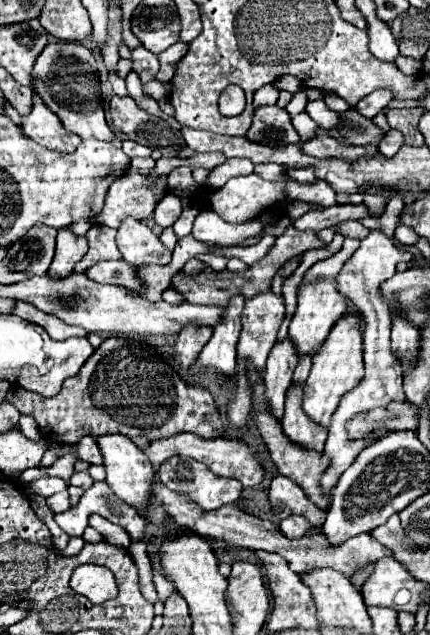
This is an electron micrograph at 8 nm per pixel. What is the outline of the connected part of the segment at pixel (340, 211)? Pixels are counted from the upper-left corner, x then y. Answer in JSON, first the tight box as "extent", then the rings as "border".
{"extent":[294,204,368,230],"border":[[[364,204],[358,206],[330,206],[330,208],[318,208],[318,210],[308,210],[304,216],[294,220],[294,226],[300,230],[322,230],[336,226],[344,220],[358,220],[368,216],[368,210]]]}

